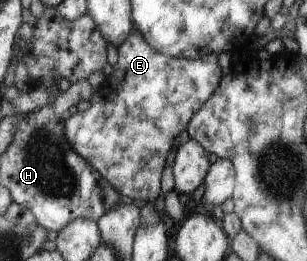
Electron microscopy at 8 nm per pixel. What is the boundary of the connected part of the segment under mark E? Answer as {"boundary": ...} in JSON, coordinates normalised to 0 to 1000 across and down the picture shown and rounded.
{"boundary":[[[440,111],[378,188],[388,218],[365,253],[362,287],[316,333],[316,349],[303,349],[290,418],[254,421],[215,460],[215,521],[238,579],[293,625],[303,648],[316,648],[332,678],[358,690],[365,724],[381,724],[381,739],[423,770],[459,782],[463,770],[505,770],[518,755],[524,663],[537,648],[537,617],[550,617],[544,602],[570,525],[609,494],[616,456],[658,418],[707,345],[726,272],[707,241],[707,207],[681,207],[655,226],[550,218],[505,195]]]}

